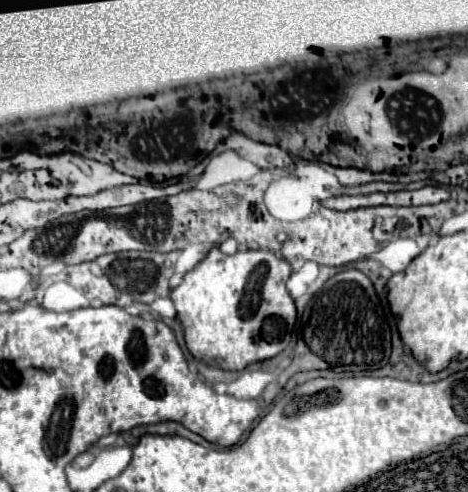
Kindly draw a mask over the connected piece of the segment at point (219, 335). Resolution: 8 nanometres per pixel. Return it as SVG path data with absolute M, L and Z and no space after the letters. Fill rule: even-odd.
M216 247L184 275L182 283L172 289L170 299L176 305L178 319L184 327L184 341L194 359L226 371L240 371L250 363L270 359L284 351L290 343L290 335L296 323L296 307L286 291L286 281L292 273L288 261L278 259L272 251L238 251L224 255Z

